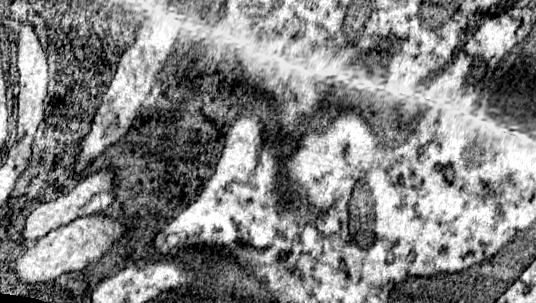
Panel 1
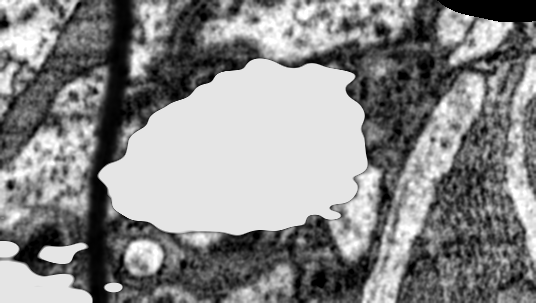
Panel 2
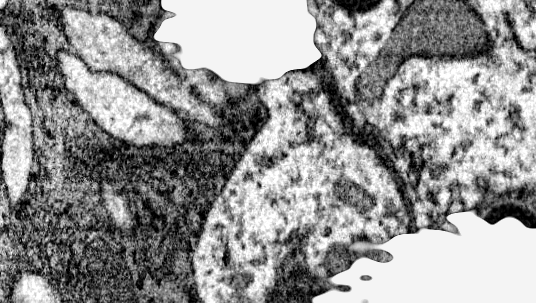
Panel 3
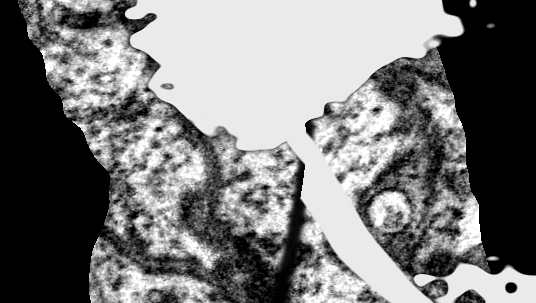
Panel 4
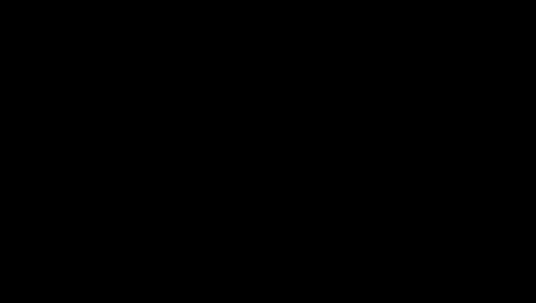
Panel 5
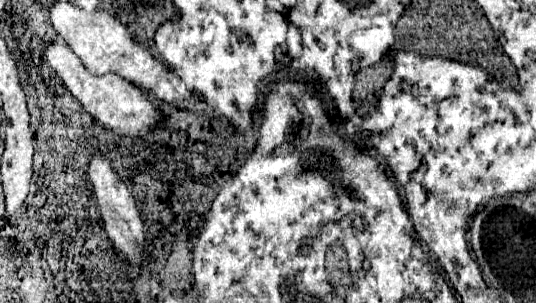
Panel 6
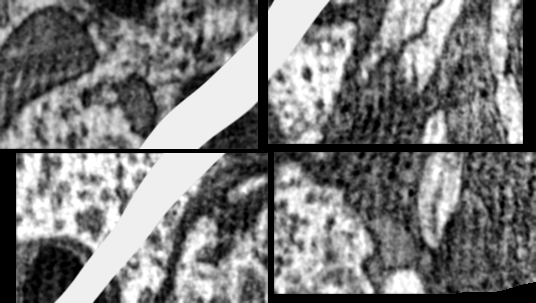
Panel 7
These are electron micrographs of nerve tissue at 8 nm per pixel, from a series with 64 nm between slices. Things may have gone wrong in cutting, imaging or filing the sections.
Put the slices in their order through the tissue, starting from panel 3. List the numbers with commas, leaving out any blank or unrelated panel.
3, 6, 7, 1, 2, 4

